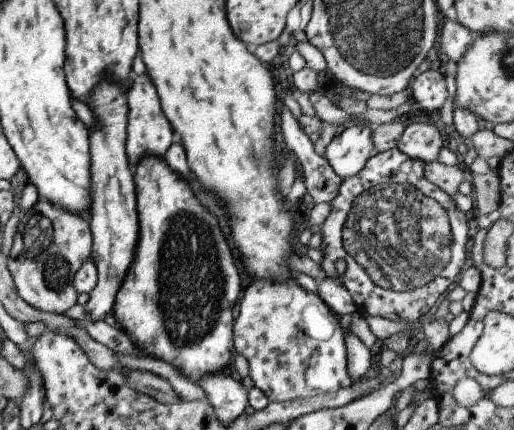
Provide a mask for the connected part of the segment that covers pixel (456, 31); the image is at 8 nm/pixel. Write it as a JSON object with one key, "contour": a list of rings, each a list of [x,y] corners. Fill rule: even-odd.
{"contour":[[[446,19],[439,30],[442,59],[458,63],[472,45],[473,34],[457,20]]]}

